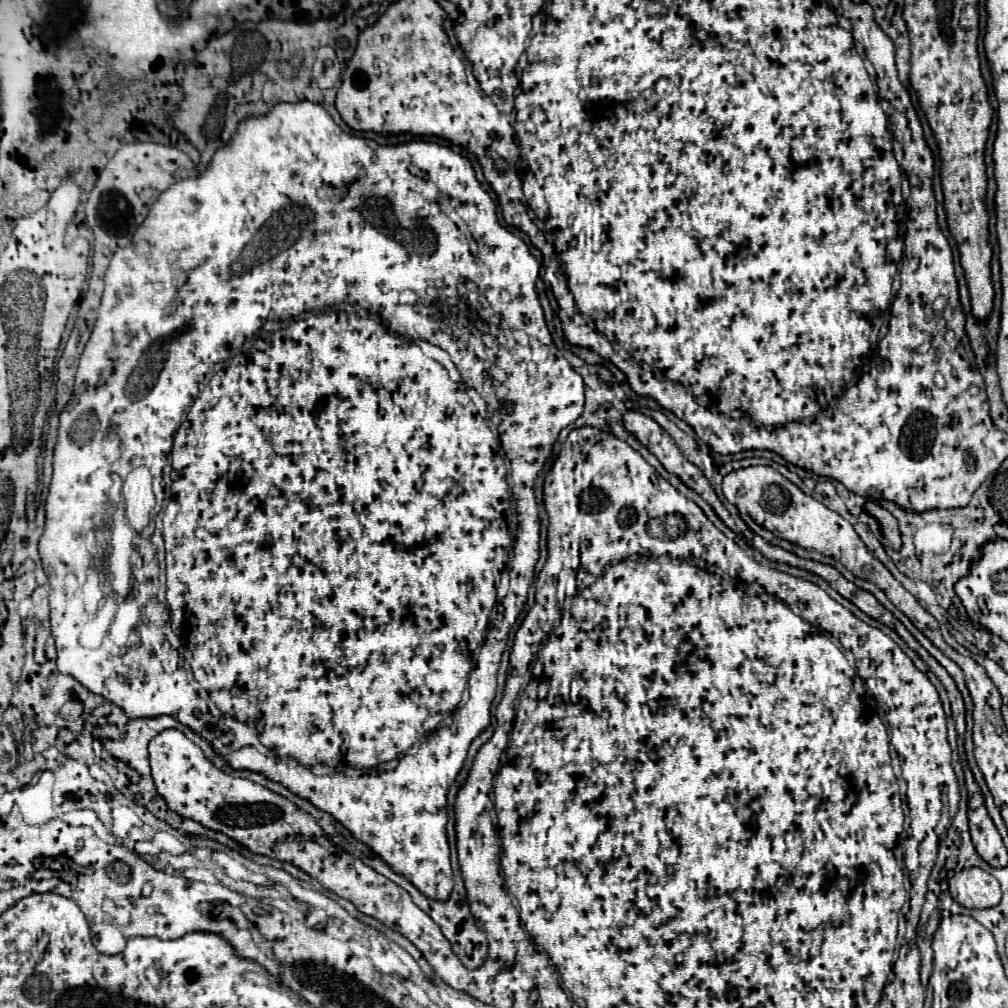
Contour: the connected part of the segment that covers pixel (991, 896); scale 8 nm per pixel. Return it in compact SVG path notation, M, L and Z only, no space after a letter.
M964 868L948 882L952 898L964 908L992 908L1002 898L998 880L982 868Z

